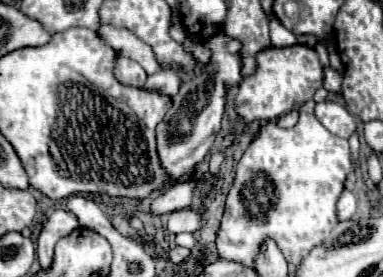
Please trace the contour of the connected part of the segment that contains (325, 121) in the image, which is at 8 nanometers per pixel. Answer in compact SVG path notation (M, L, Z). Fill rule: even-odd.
M325 100L321 104L315 106L315 116L317 120L333 134L341 136L341 138L349 138L355 132L355 118L353 114L349 114L349 110L335 102L335 100Z

